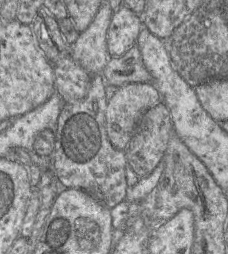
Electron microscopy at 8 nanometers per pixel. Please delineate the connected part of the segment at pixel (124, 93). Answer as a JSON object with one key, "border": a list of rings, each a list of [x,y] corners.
{"border":[[[152,82],[130,83],[116,90],[105,113],[106,133],[115,149],[124,151],[142,115],[160,100]]]}

